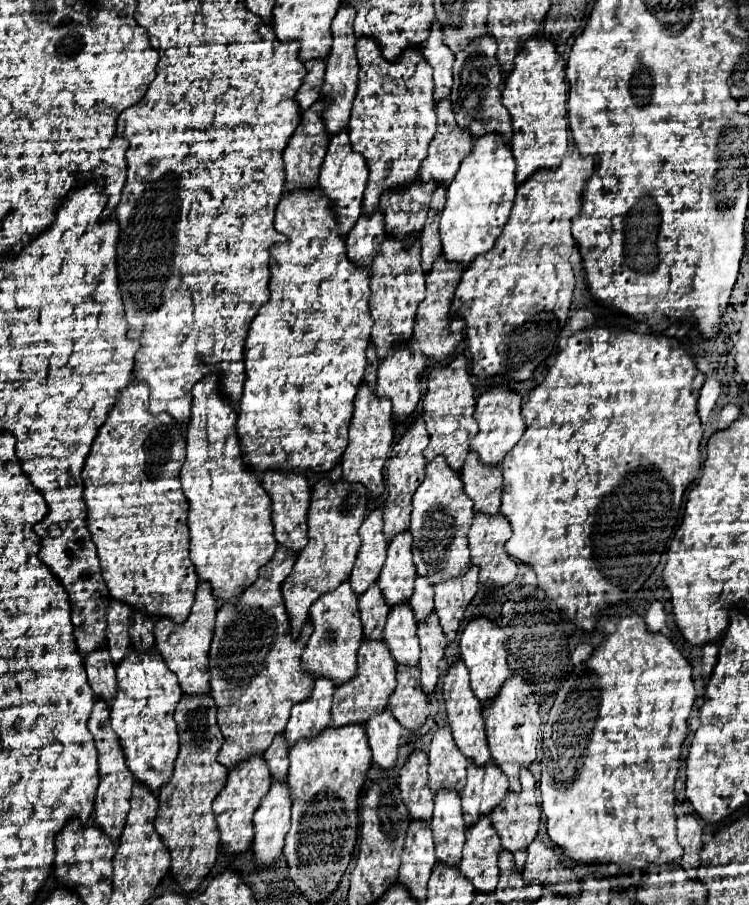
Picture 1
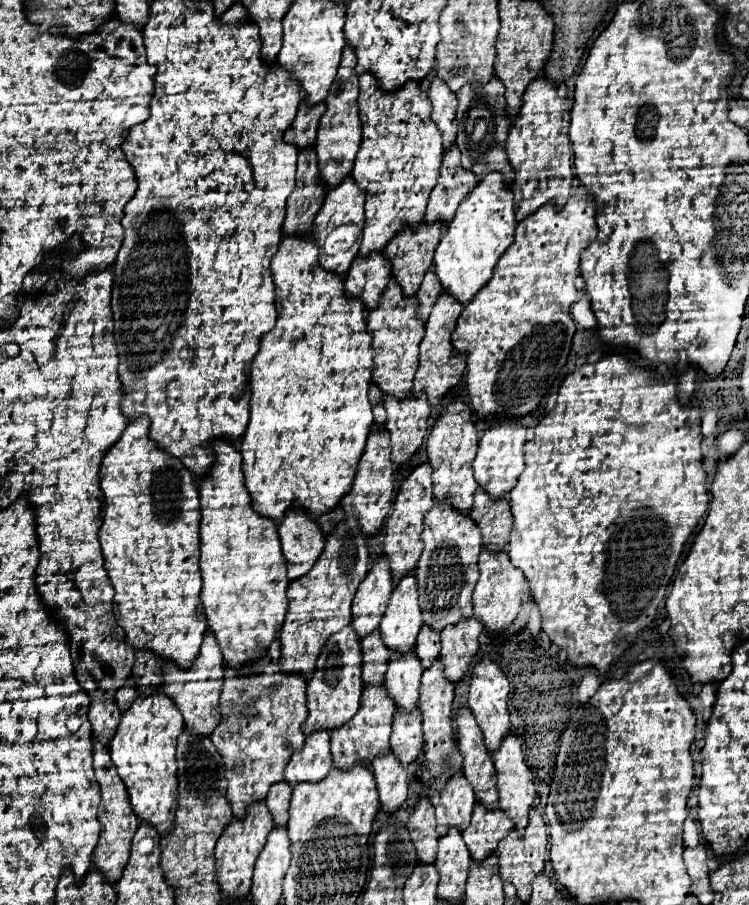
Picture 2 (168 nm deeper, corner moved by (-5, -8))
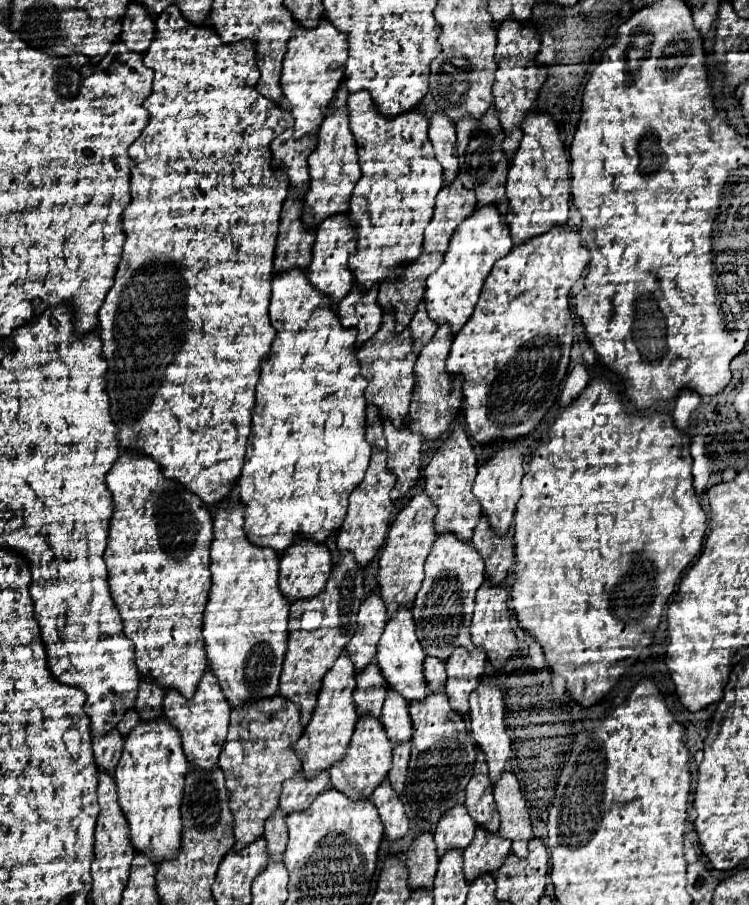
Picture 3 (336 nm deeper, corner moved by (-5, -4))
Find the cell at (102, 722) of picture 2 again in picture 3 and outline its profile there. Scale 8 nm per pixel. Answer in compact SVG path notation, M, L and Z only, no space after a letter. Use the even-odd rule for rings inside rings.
M112 729L104 735L94 735L92 737L92 747L94 747L94 759L100 771L108 771L112 775L114 765L118 763L118 757L122 753L122 735L118 729Z

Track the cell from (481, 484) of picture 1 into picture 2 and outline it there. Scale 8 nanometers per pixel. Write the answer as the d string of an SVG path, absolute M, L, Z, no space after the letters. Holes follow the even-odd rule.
M478 489L474 495L474 507L470 511L470 517L482 531L484 547L490 549L492 553L504 551L504 545L510 539L510 531L514 523L508 501L506 499L494 501L490 499L488 493Z

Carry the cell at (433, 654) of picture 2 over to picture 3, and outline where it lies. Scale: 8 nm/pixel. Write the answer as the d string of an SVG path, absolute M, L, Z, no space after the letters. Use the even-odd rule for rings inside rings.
M426 655L426 659L424 659L424 677L426 677L430 689L436 689L436 687L444 685L444 681L446 681L444 661L438 659L438 657Z

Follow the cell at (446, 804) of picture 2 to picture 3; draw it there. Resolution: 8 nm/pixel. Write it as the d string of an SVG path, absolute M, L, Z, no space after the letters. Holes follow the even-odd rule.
M464 803L454 805L440 817L436 825L434 841L438 847L438 855L442 855L452 847L464 849L466 845L470 845L474 831L476 831L476 821L468 815L466 805Z

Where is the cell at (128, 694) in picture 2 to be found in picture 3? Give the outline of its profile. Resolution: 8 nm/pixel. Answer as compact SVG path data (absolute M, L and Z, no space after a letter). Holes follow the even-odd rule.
M128 709L128 711L122 715L122 719L120 719L120 723L118 723L116 727L118 727L118 731L120 731L122 737L124 737L126 733L130 733L130 729L132 729L138 721L140 721L140 717L138 717L136 709Z

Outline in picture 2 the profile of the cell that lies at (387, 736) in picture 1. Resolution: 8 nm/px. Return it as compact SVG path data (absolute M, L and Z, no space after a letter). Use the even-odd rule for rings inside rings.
M388 753L384 757L374 759L372 773L376 779L376 789L378 789L382 811L384 813L398 811L408 793L406 769L398 763L394 753Z

